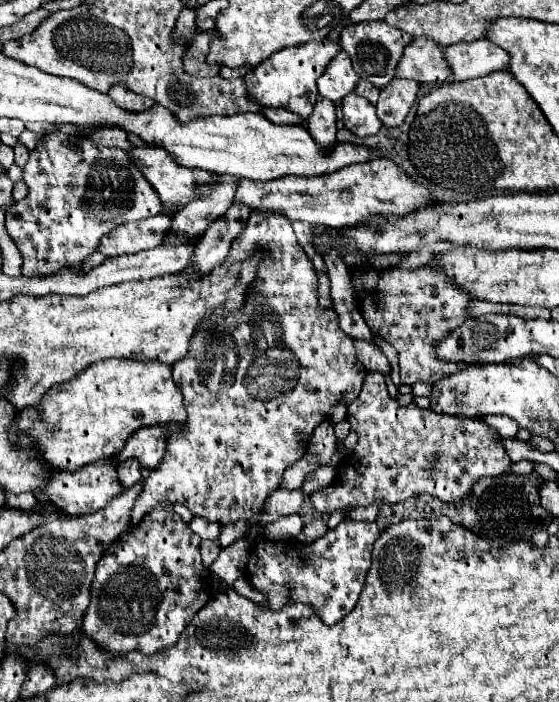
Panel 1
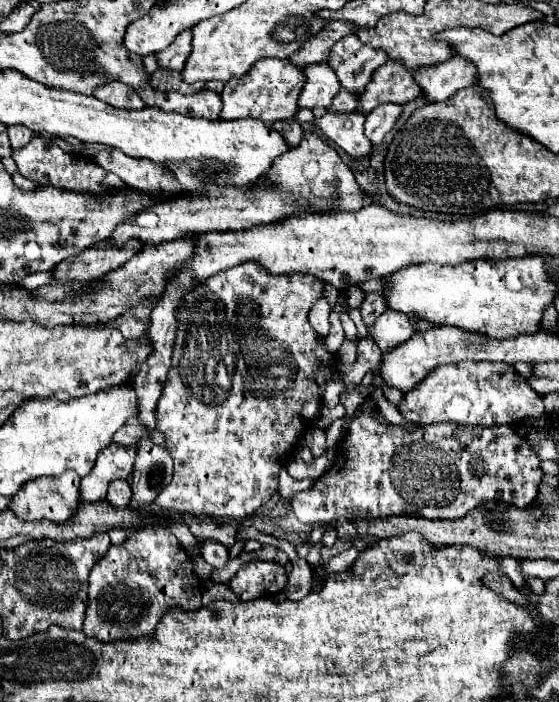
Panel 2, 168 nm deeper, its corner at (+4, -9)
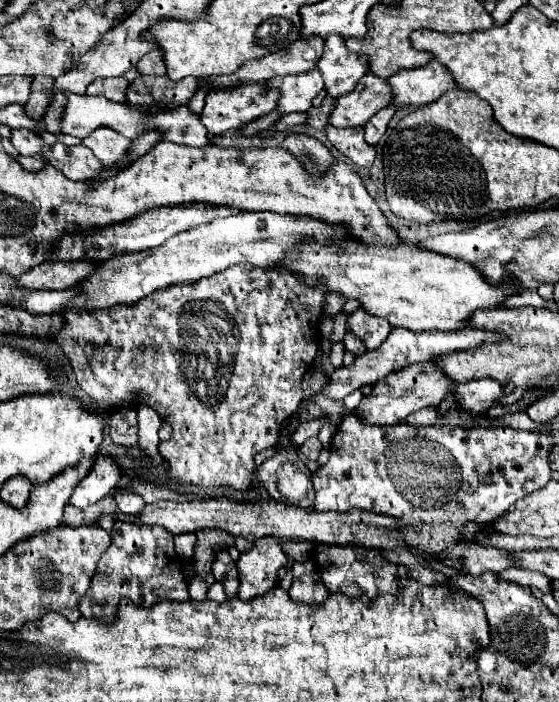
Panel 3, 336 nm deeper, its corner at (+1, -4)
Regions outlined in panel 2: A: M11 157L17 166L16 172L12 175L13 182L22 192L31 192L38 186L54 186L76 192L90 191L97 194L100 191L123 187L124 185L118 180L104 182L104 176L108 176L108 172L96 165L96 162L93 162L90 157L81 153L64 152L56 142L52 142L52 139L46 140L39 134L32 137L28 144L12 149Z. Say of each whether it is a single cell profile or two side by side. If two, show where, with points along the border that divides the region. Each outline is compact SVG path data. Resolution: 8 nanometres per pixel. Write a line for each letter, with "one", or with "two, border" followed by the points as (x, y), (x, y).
A: two, border (17, 169), (22, 175), (38, 185)

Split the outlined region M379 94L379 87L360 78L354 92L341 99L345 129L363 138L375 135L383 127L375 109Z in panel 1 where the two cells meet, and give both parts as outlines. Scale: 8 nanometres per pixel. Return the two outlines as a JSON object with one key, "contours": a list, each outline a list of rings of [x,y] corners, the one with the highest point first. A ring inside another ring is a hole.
{"contours":[[[[360,78],[360,81],[356,84],[354,93],[357,93],[359,97],[365,97],[365,100],[370,101],[372,105],[376,106],[379,99],[380,88],[369,84],[369,81]]],[[[352,92],[341,99],[341,103],[344,127],[352,134],[363,138],[375,135],[383,127],[375,106],[365,100],[365,97]]]]}

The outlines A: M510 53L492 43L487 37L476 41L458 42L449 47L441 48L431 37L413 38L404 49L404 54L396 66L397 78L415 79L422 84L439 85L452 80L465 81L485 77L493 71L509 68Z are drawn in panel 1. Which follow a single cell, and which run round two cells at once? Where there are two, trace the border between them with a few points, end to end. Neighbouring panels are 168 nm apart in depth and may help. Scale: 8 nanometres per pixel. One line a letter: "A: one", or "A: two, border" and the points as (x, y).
A: two, border (444, 48), (443, 56), (451, 69), (452, 79)

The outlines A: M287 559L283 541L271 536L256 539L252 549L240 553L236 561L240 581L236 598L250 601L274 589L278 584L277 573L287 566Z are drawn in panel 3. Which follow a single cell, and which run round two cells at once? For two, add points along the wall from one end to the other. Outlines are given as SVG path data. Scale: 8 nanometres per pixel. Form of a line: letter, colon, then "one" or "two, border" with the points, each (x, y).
A: one

